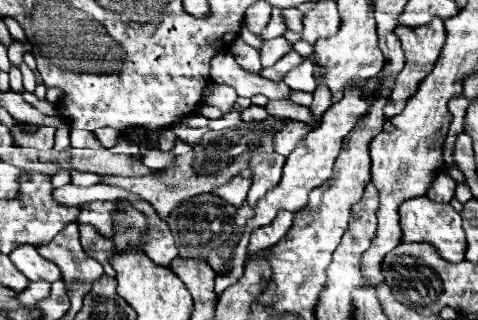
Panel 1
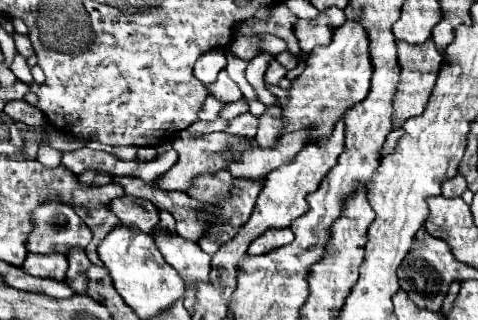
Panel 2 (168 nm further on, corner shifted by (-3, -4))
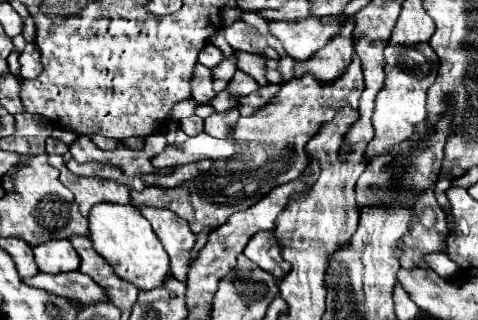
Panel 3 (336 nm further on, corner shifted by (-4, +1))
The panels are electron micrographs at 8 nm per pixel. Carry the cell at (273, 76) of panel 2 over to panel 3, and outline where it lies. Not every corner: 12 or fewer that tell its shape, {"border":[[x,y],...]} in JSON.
{"border":[[252,53],[236,55],[236,67],[252,75],[262,87],[264,57]]}

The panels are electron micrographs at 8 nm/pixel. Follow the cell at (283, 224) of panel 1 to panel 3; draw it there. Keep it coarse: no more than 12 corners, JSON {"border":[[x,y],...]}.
{"border":[[272,231],[256,233],[244,255],[276,281],[290,271]]}

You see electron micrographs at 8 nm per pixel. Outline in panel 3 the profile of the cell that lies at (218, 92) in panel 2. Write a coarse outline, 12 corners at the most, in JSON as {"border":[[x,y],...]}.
{"border":[[196,63],[192,97],[210,103],[214,97],[210,69]]}

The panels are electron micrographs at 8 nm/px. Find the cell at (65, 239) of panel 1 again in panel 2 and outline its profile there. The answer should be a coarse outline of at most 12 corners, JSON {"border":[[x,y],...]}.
{"border":[[59,202],[33,212],[27,250],[35,254],[85,248],[91,230]]}

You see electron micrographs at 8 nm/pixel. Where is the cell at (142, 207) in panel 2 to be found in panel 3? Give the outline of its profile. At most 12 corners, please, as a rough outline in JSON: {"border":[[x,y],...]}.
{"border":[[356,55],[334,83],[286,81],[230,139],[252,155],[130,203],[220,227],[308,165],[304,145],[364,79]]}

